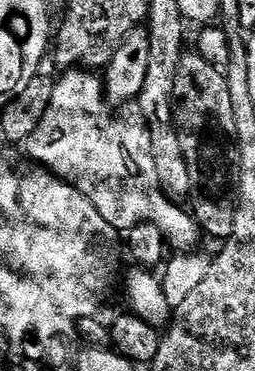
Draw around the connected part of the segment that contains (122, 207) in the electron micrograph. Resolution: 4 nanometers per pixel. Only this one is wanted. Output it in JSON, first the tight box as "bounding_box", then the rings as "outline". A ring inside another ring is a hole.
{"bounding_box":[24,67,199,254],"outline":[[[77,67],[65,70],[61,76],[54,82],[52,103],[48,103],[48,111],[44,111],[40,127],[36,127],[36,131],[32,131],[24,143],[25,156],[43,165],[49,173],[55,173],[61,181],[76,187],[76,191],[87,197],[92,207],[96,207],[96,211],[108,219],[113,229],[125,231],[137,225],[155,225],[175,254],[195,252],[199,248],[198,223],[181,204],[169,201],[162,194],[156,163],[152,163],[150,132],[141,113],[134,107],[122,107],[115,111],[106,99],[103,78],[97,72]]]}

